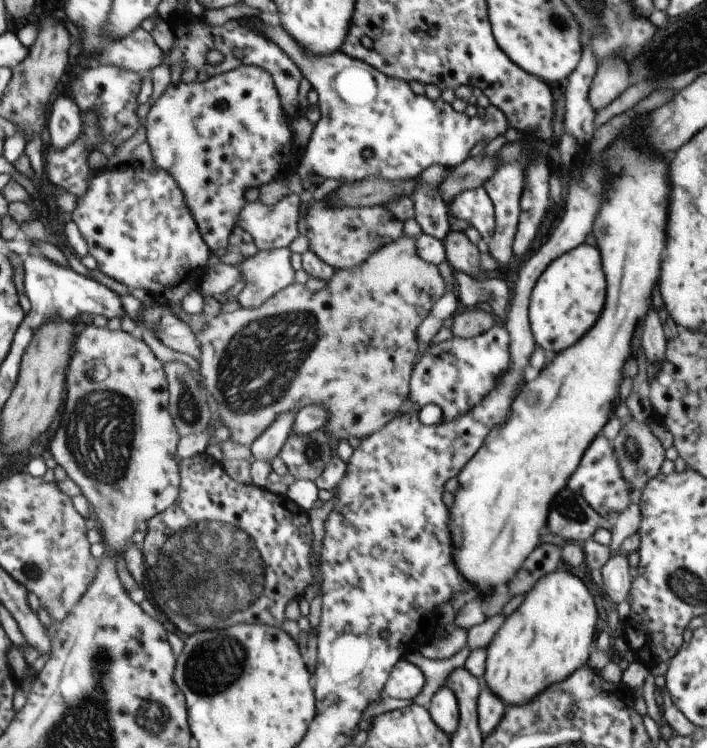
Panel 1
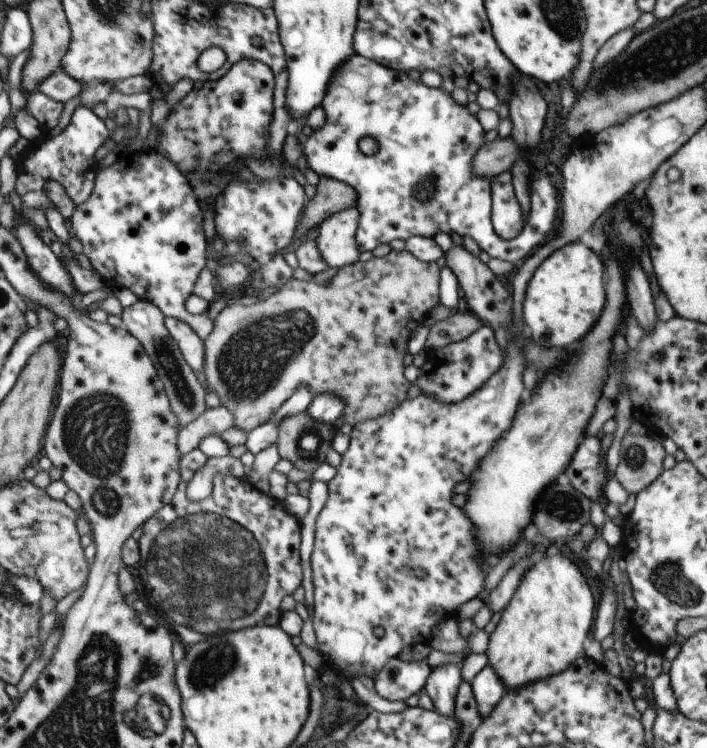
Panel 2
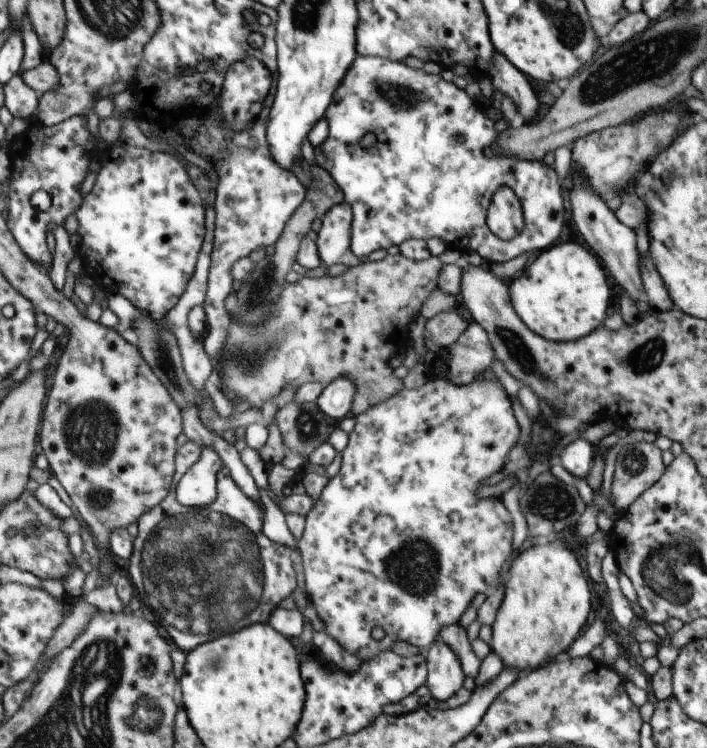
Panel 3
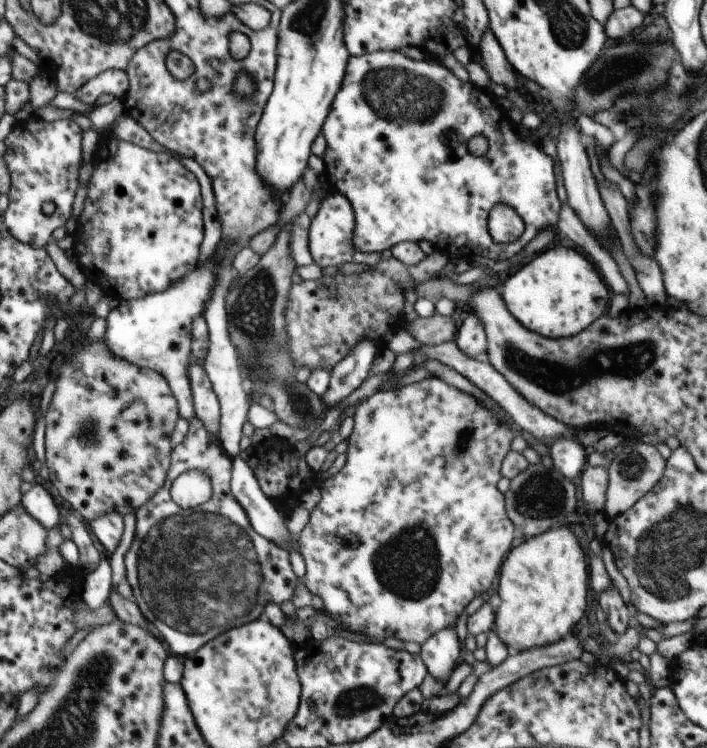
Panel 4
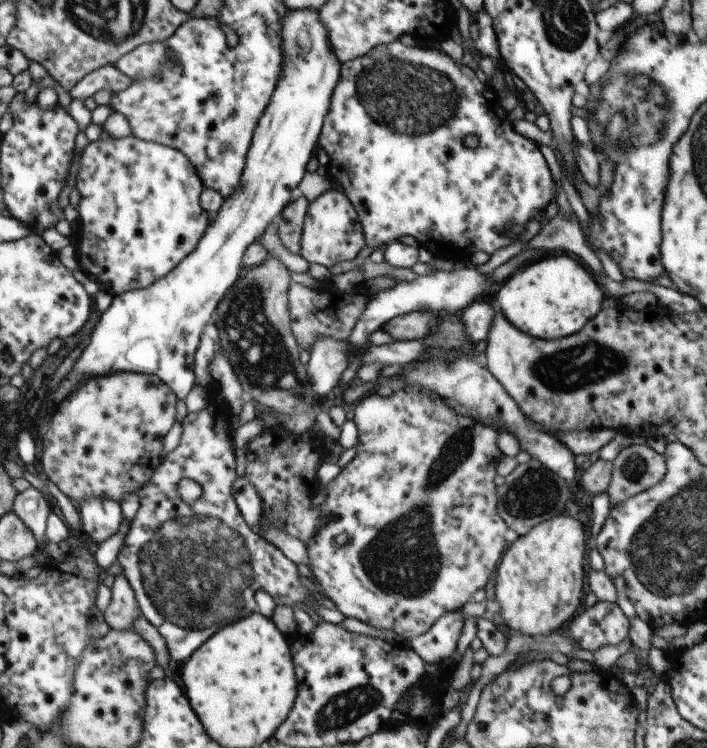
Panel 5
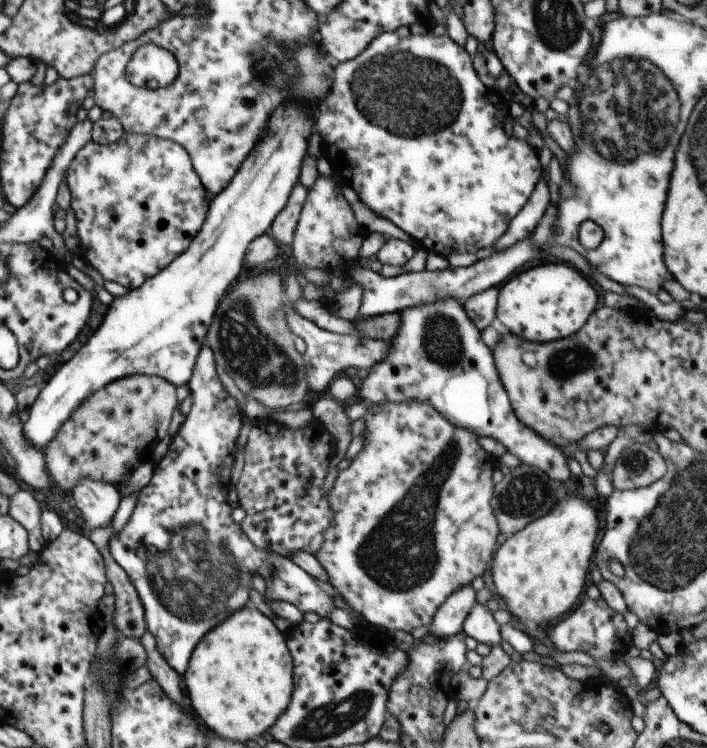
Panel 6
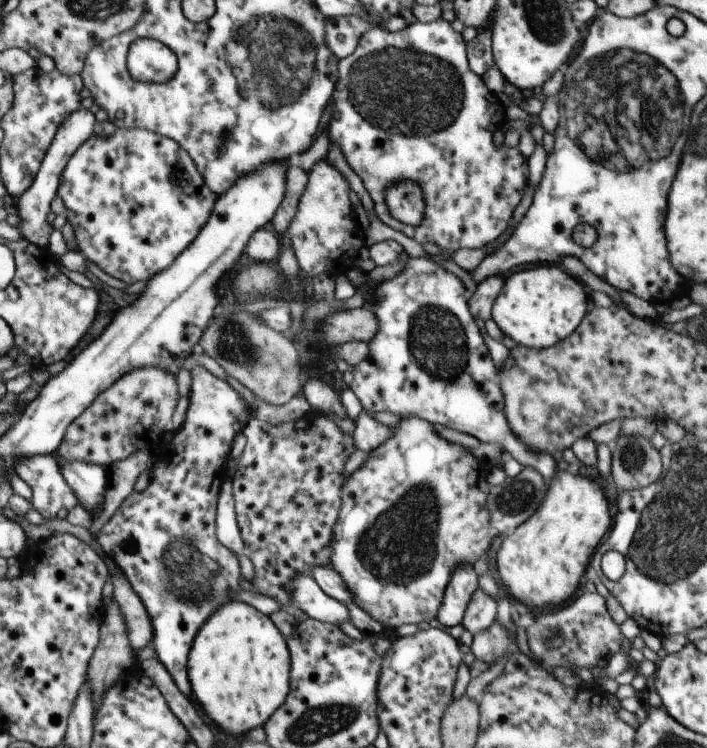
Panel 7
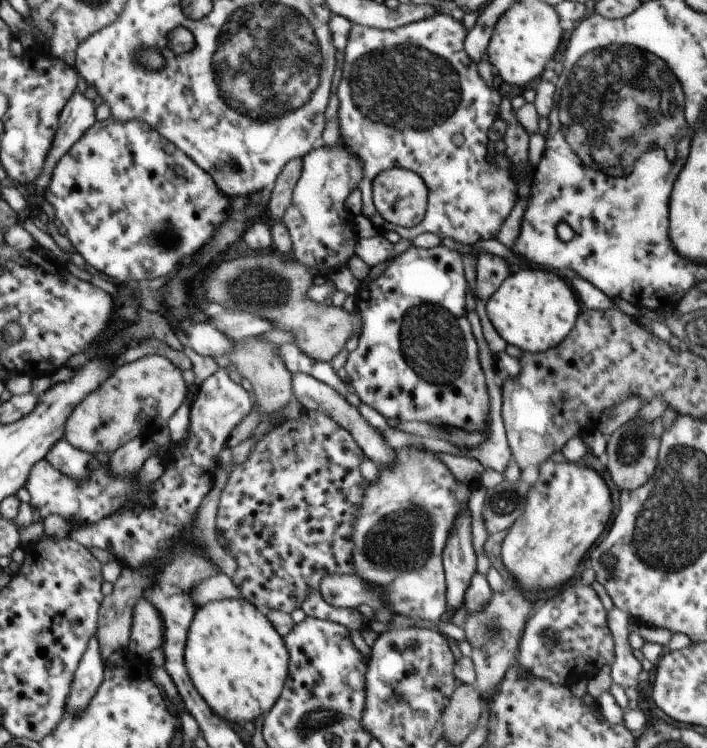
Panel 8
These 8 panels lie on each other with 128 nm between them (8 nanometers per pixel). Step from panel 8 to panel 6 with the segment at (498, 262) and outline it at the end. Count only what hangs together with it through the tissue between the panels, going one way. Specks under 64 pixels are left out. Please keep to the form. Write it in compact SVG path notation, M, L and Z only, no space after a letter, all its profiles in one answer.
M499 287L488 288L463 303L464 312L480 332L490 326L492 320L496 318L498 294Z

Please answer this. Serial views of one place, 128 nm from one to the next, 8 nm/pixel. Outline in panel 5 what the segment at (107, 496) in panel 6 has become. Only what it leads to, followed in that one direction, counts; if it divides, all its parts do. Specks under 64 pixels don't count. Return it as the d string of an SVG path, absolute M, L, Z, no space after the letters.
M104 498L84 500L78 507L81 516L81 531L96 543L112 538L122 526L122 509L118 502Z

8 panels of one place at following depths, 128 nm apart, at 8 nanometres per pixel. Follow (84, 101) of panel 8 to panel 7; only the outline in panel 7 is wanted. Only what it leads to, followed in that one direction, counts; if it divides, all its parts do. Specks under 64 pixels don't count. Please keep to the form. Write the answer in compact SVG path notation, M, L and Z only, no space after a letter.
M80 107L80 110L70 115L69 118L62 123L57 135L54 136L53 144L49 147L48 154L45 155L45 160L41 164L36 178L33 180L33 186L19 198L17 206L18 216L21 222L18 230L20 230L20 234L32 244L48 247L48 240L54 231L52 224L48 221L48 216L50 216L51 212L50 204L58 194L60 176L62 176L68 160L72 158L72 155L78 150L78 147L82 146L82 144L94 134L94 124L96 124L96 118L90 109Z

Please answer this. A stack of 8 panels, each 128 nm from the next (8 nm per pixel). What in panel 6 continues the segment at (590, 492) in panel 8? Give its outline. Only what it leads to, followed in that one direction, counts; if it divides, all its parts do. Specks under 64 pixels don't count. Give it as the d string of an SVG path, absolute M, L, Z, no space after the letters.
M573 494L560 499L552 512L507 537L494 554L491 570L492 582L508 612L520 622L535 622L538 627L572 612L585 596L586 572L593 567L590 560L594 560L598 530L600 520L592 504Z

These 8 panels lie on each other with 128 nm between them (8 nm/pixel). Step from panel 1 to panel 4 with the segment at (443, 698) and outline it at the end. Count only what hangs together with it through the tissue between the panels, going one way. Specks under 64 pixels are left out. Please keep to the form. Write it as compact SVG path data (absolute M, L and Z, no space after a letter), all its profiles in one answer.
M452 627L440 630L427 638L426 642L421 644L419 655L430 676L445 681L444 685L446 685L452 672L459 666L460 651L458 635L455 627Z

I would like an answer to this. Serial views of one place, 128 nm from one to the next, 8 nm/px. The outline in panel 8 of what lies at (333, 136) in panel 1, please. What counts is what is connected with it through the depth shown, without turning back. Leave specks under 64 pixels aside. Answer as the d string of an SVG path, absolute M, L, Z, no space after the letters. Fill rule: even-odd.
M441 13L394 30L352 23L342 78L336 92L339 100L337 120L343 146L362 162L364 168L359 184L363 202L361 214L371 220L381 233L392 230L401 238L412 241L424 232L434 232L441 240L452 238L473 246L480 240L496 239L500 226L516 205L518 186L512 176L514 166L501 155L487 160L488 132L491 124L499 118L502 97L482 80L476 62L466 54L468 31L462 21L455 20L451 14ZM394 167L415 172L427 188L424 220L414 228L399 227L384 220L373 202L374 178L383 170Z

